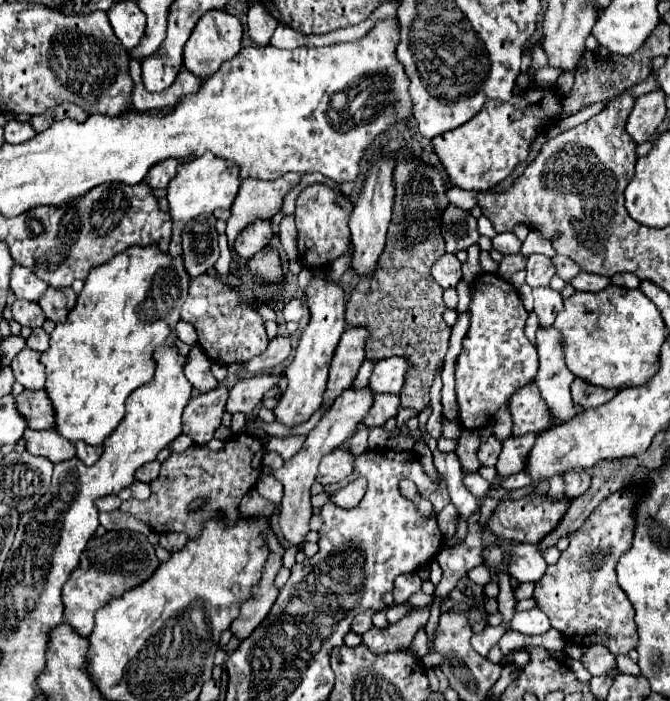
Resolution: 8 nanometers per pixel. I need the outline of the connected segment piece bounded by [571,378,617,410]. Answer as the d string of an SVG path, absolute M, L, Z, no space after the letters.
M575 378L575 380L573 380L571 390L573 390L573 402L575 402L577 406L581 406L583 410L601 406L601 404L609 402L609 400L617 394L615 390L603 390L603 388L597 388L597 386L593 386L593 384L587 384L587 382L581 380L581 378Z

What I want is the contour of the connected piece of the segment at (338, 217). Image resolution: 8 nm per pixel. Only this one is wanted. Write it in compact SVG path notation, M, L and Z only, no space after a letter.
M313 184L307 186L297 198L297 248L299 248L299 264L309 270L323 270L333 264L339 256L349 250L349 214L351 214L351 200L341 192L325 186Z

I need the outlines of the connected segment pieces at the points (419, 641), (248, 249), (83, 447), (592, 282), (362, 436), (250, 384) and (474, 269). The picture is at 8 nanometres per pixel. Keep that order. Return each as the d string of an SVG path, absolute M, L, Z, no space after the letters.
M421 628L421 630L415 634L415 638L413 638L413 642L409 644L407 650L411 650L411 652L413 652L415 656L419 656L419 658L423 658L423 656L429 652L429 638L427 638L425 628Z
M259 220L259 222L247 226L247 230L243 230L243 234L239 234L239 238L235 240L235 250L239 256L251 258L261 248L265 248L271 238L273 238L271 222Z
M77 442L75 448L77 448L77 458L79 458L83 464L87 464L87 466L95 464L95 462L99 460L101 452L103 452L103 448L99 448L99 446L89 446L89 444L85 444L85 442Z
M579 272L573 280L569 280L569 284L575 290L601 290L603 286L609 284L609 278L605 276L597 276L597 274L589 274L589 272Z
M361 428L357 430L351 438L349 438L349 448L351 454L361 454L367 450L367 436L369 436L369 428Z
M255 376L249 380L239 380L229 392L225 412L251 414L261 404L263 394L275 388L277 382L279 382L279 376Z
M475 244L467 249L468 258L462 266L462 280L467 283L473 283L475 278L482 273L479 265L479 245Z

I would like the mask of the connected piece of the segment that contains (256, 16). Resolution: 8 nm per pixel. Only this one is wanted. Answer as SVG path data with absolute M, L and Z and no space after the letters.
M255 4L253 8L249 8L247 12L247 30L249 36L255 44L269 44L275 28L279 26L279 22L259 4Z

